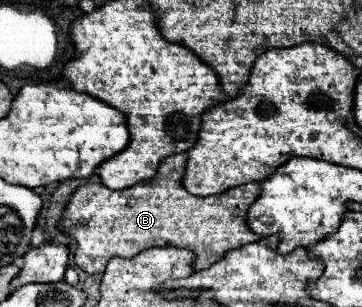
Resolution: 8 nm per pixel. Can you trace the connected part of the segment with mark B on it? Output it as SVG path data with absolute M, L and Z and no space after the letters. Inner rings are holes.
M176 154L162 160L158 174L152 180L138 182L126 190L110 190L104 184L80 186L70 204L64 210L64 232L78 240L78 252L74 254L76 264L88 274L104 274L110 258L132 258L154 246L178 246L192 248L196 252L196 270L210 268L222 260L230 250L252 244L262 236L248 228L248 208L260 196L260 184L250 182L216 196L200 198L184 190L182 176L186 170L188 154ZM80 210L80 224L78 222Z

